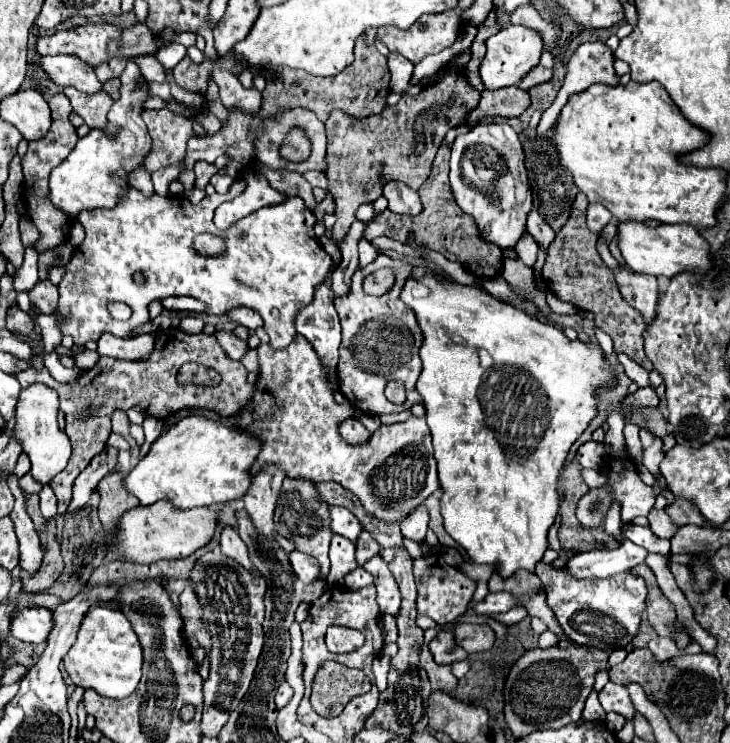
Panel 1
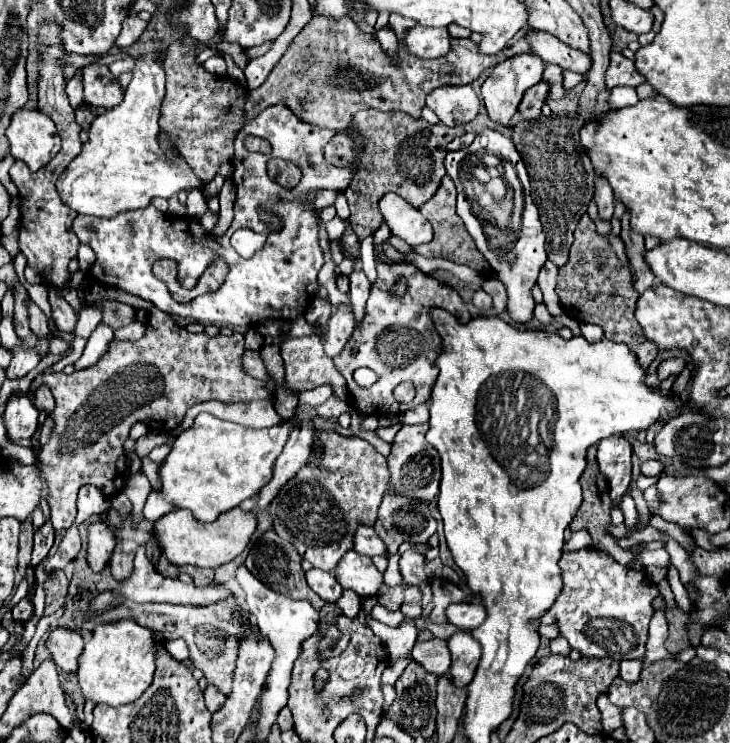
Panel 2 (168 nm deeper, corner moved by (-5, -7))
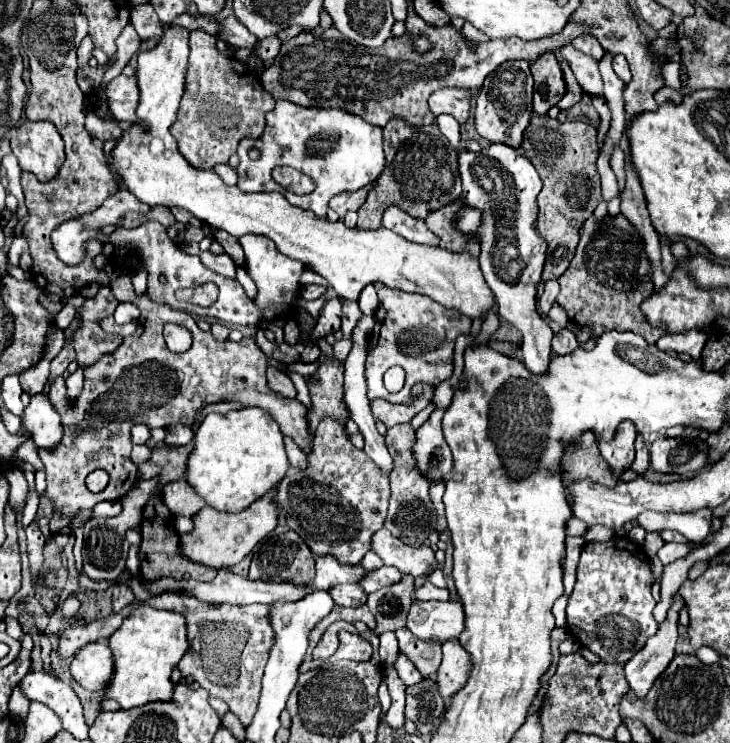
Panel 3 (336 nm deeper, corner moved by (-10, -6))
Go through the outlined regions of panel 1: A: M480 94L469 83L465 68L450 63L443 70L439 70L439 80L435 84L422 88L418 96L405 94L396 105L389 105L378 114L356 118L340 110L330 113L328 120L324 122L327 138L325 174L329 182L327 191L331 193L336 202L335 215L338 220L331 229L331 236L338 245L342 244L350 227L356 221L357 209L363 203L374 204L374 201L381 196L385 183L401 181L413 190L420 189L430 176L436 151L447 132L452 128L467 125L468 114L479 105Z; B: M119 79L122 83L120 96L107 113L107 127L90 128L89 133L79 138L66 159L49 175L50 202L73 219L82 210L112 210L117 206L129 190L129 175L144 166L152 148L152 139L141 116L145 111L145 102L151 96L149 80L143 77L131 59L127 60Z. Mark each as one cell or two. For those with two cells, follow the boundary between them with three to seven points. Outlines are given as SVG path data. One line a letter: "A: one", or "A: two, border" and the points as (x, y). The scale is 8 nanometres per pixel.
A: one
B: one

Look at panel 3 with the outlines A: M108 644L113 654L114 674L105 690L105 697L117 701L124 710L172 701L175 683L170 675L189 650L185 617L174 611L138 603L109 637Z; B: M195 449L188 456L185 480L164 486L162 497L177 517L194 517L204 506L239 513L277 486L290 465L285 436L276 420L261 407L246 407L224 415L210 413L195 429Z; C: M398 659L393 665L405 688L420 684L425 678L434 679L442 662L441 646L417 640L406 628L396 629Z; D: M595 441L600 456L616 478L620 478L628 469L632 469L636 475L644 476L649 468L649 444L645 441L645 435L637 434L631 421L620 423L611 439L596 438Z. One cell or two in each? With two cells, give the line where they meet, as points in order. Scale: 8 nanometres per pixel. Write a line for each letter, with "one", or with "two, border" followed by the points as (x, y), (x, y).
A: one
B: two, border (184, 480), (196, 492), (207, 504)
C: two, border (399, 652), (412, 664), (425, 677)
D: two, border (637, 434), (634, 440), (633, 461), (629, 468)

